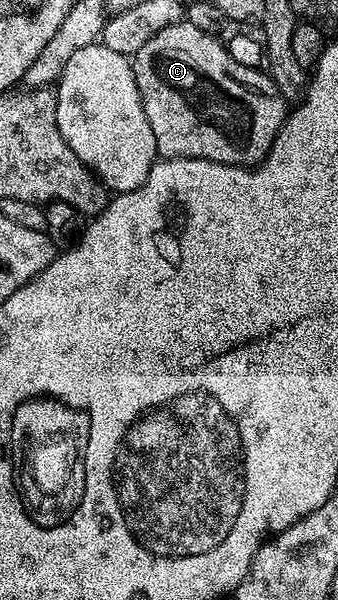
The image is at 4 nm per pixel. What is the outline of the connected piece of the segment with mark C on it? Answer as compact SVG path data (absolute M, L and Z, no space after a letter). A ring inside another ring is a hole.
M186 21L167 26L160 30L138 49L136 55L131 56L132 72L134 81L138 85L138 93L142 101L142 109L146 113L146 121L150 121L150 129L154 133L154 145L157 156L166 159L202 159L206 163L229 163L235 157L232 147L228 141L224 141L214 129L206 125L192 125L192 107L188 101L194 95L204 95L206 93L216 93L220 95L220 87L226 89L234 97L242 97L248 101L248 105L255 111L256 125L252 137L252 155L267 156L267 150L276 139L281 125L287 118L288 103L277 86L274 85L271 76L261 68L241 65L230 57L224 45L215 35L203 33L200 29L190 25Z

